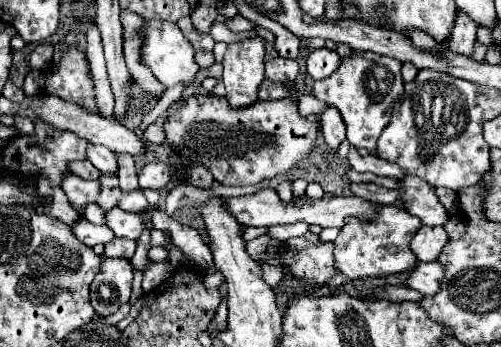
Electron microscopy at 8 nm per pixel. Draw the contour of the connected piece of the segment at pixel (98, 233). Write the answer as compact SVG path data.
M81 218L77 222L77 226L73 228L73 234L77 236L77 240L81 240L87 246L95 246L95 244L105 244L109 240L113 240L113 232L109 232L109 228L105 226L95 226L91 222L87 222L85 218Z

